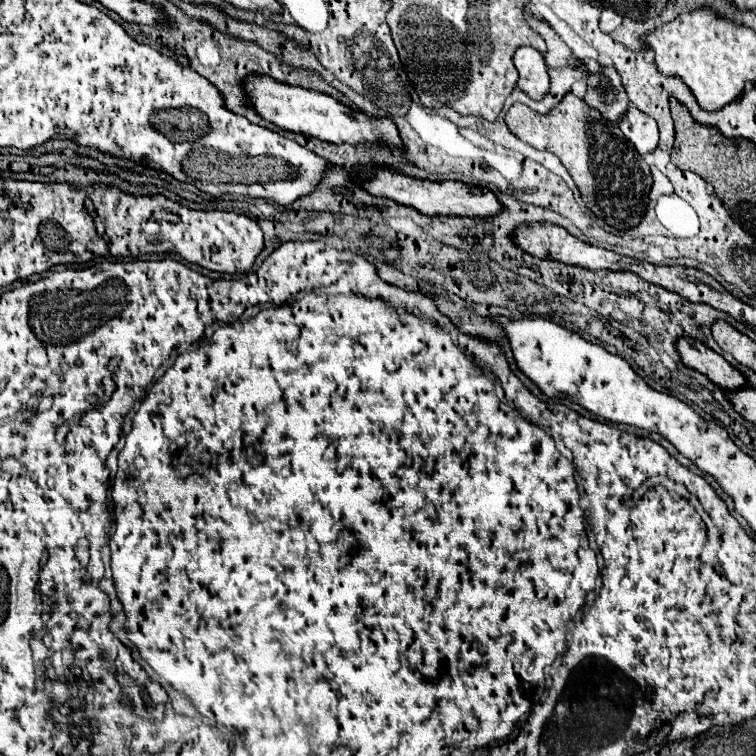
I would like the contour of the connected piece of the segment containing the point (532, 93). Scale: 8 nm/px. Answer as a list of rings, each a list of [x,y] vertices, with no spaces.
[[[518,48],[514,54],[514,64],[520,74],[518,88],[526,92],[532,100],[542,100],[550,88],[544,56],[534,48]]]

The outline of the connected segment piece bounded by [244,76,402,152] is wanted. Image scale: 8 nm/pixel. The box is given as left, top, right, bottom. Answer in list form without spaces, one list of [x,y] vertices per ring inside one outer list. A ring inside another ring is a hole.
[[[248,76],[248,80],[244,80],[244,94],[248,98],[248,104],[252,104],[252,108],[260,116],[264,116],[264,120],[276,124],[282,130],[300,132],[334,144],[370,142],[370,144],[384,144],[390,152],[402,148],[398,130],[390,118],[370,118],[362,112],[352,112],[350,108],[346,108],[328,94],[282,84],[278,80],[272,80],[272,76]]]

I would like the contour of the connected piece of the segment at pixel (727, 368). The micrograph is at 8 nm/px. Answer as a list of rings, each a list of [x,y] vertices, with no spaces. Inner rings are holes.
[[[680,336],[680,340],[676,340],[676,350],[686,368],[704,374],[716,386],[724,390],[736,390],[746,386],[744,376],[736,368],[732,368],[720,354],[710,350],[706,344],[700,344],[700,340]]]

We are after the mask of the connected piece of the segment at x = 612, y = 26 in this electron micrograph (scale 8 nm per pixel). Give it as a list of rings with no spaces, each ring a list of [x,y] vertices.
[[[610,8],[602,10],[602,14],[600,14],[600,28],[602,28],[602,32],[616,30],[620,26],[620,22],[622,22],[622,18],[614,10],[610,10]]]

